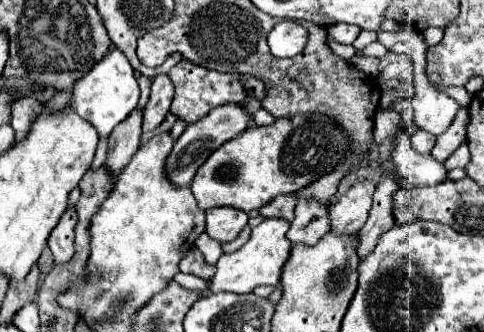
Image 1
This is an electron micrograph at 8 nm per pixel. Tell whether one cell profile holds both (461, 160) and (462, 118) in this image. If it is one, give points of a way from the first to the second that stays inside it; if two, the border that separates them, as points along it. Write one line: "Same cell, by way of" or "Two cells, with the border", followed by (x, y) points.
Two cells, with the border (444, 163), (461, 144), (466, 143)

